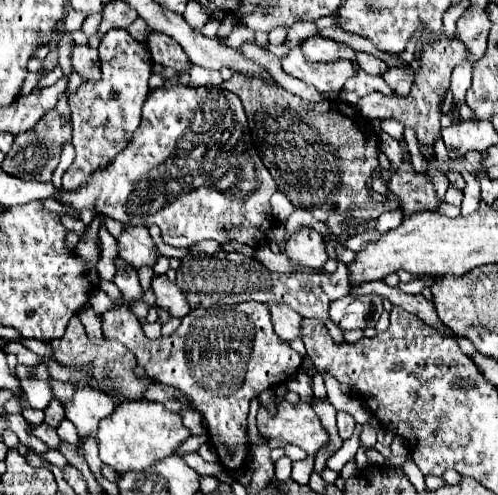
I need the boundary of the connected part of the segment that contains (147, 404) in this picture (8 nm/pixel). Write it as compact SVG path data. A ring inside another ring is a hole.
M123 401L115 411L99 423L99 457L115 471L145 471L151 463L173 455L175 449L189 437L189 429L183 425L179 413L167 411L161 403L153 401Z

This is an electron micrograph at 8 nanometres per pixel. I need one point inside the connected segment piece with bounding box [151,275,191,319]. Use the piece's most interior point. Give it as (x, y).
(169, 297)

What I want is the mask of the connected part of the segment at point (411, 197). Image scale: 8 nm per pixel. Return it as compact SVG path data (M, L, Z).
M401 141L401 149L403 149L403 163L395 169L395 173L387 181L387 189L397 195L403 217L421 211L433 211L441 203L441 199L437 197L427 173L415 171L409 159L405 157L409 149L403 141Z

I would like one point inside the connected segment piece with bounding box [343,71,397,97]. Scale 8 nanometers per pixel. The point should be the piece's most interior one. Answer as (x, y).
(363, 84)

